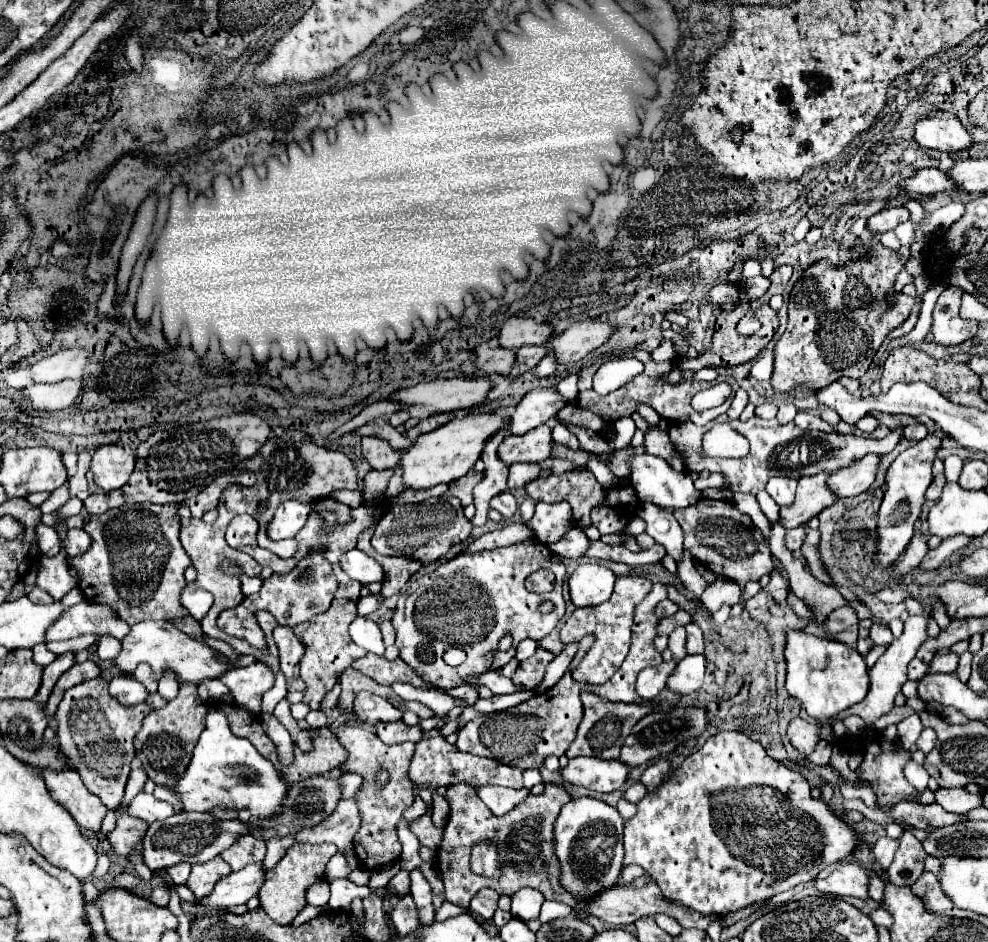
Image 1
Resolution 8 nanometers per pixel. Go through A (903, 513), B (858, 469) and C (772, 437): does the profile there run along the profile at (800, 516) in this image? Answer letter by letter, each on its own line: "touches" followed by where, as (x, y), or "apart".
A: apart
B: touches (829, 488)
C: touches (819, 472)

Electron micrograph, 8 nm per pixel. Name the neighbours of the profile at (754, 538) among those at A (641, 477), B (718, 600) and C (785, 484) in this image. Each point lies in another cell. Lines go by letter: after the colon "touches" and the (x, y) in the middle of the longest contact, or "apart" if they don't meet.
A: touches (688, 505)
B: touches (730, 579)
C: apart

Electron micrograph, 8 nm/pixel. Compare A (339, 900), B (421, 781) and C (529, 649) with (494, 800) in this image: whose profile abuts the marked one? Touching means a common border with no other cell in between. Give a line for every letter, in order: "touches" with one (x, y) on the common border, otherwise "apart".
A: apart
B: touches (502, 786)
C: apart

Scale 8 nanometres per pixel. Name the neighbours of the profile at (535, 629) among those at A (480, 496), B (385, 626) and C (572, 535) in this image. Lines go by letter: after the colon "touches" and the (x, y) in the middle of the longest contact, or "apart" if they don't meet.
A: apart
B: touches (395, 631)
C: touches (552, 551)

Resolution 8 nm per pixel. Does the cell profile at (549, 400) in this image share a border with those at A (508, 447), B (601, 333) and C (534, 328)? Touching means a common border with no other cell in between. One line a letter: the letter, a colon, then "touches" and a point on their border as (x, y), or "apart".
A: touches (529, 430)
B: apart
C: apart

